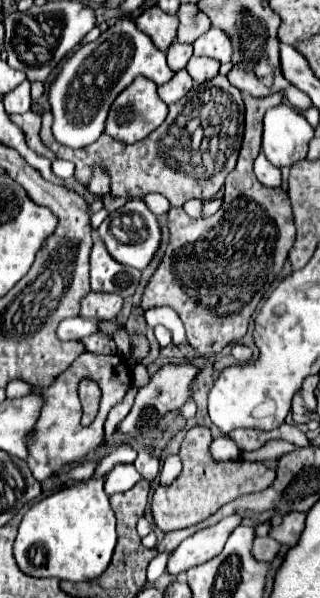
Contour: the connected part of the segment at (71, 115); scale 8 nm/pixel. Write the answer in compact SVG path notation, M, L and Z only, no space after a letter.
M120 19L112 29L80 47L62 63L60 73L48 91L50 111L54 115L54 139L72 149L94 143L104 133L104 121L114 97L118 97L138 75L162 85L174 77L174 71L168 67L166 55L154 47L148 35L136 29L132 19Z

